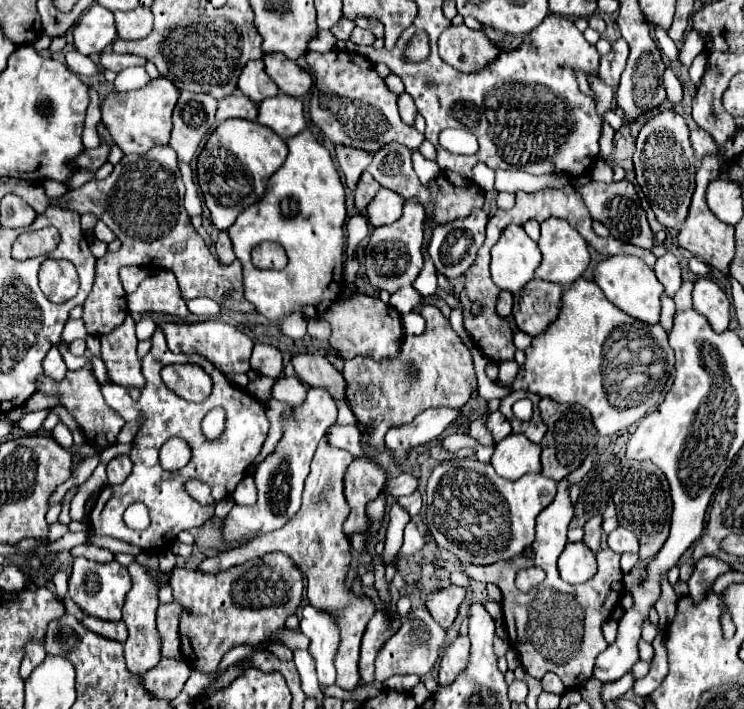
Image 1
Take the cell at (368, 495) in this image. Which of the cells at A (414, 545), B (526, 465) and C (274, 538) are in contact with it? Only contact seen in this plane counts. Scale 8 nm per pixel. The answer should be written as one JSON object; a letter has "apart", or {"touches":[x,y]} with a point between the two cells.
{"A":"apart","B":"apart","C":{"touches":[346,500]}}

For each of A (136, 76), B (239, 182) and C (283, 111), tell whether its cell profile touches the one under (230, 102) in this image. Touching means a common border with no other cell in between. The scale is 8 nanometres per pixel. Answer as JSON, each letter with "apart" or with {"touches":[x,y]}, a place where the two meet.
{"A":"apart","B":{"touches":[238,118]},"C":{"touches":[257,112]}}

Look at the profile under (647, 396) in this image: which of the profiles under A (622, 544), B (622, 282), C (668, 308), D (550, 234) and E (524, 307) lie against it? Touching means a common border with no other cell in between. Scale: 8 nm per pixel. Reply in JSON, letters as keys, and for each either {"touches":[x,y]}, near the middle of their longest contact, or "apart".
{"A":"apart","B":{"touches":[620,308]},"C":{"touches":[663,327]},"D":{"touches":[574,281]},"E":{"touches":[556,319]}}

